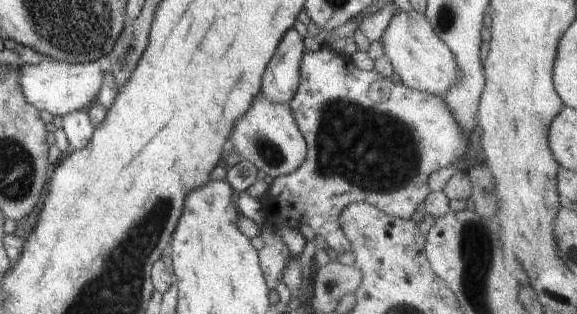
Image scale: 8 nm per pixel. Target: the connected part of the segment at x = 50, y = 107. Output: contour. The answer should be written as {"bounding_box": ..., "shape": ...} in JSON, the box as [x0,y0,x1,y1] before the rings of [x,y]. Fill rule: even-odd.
{"bounding_box":[19,59,104,117],"shape":[[[50,59],[42,63],[19,67],[19,84],[26,101],[34,109],[48,111],[53,117],[64,117],[76,110],[86,110],[97,97],[103,80],[104,62],[88,62],[87,64],[69,64]]]}

